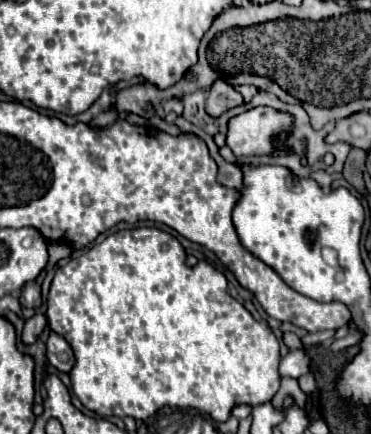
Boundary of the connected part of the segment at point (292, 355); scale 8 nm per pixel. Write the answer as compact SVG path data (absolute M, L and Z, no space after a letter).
M290 351L280 361L280 375L282 377L302 377L308 373L308 355L304 351Z

